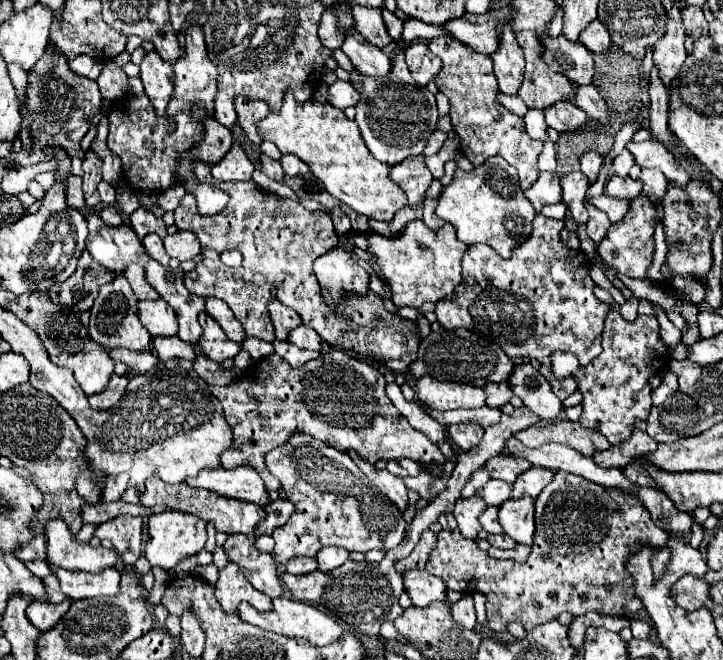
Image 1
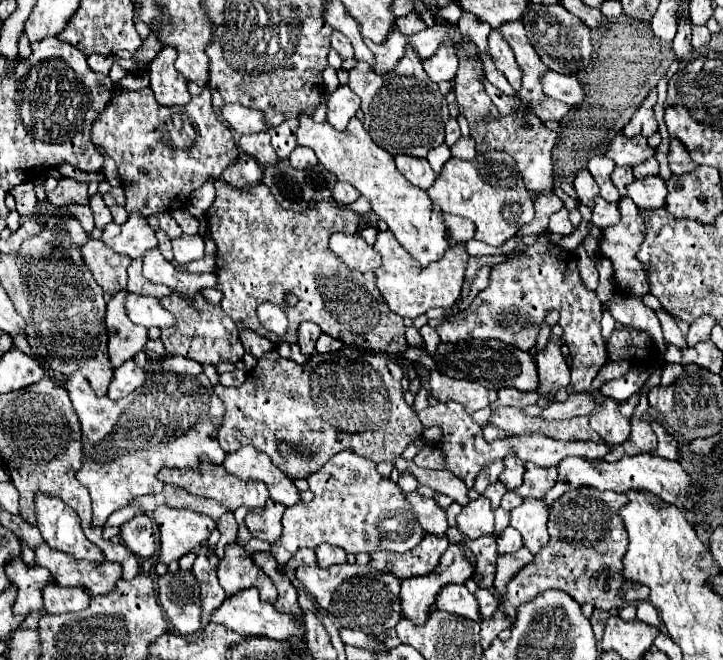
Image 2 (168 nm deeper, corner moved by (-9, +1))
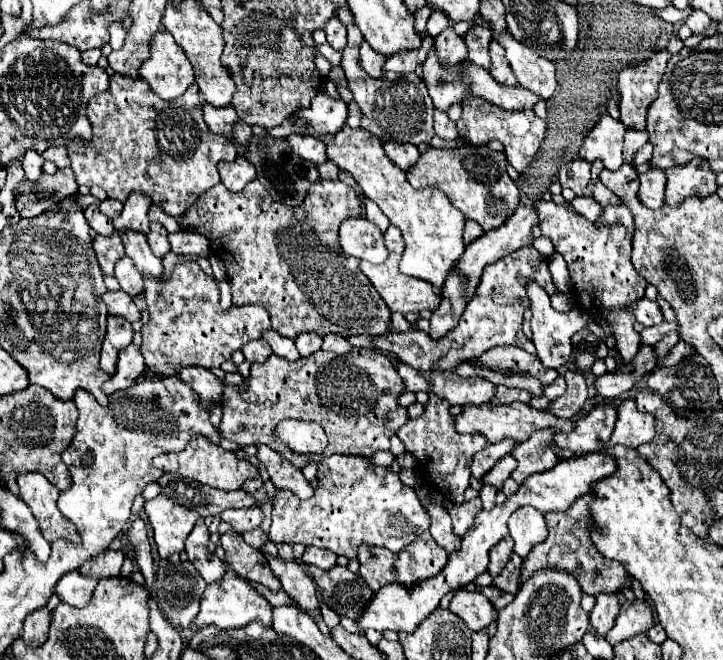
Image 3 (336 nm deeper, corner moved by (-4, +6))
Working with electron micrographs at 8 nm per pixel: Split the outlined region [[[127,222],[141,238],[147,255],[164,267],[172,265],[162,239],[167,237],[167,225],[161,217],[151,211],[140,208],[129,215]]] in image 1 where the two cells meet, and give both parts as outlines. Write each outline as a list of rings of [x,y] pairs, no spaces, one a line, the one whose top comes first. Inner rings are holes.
[[[140,208],[137,211],[133,211],[129,215],[127,222],[135,233],[141,238],[145,238],[148,233],[157,234],[161,239],[167,237],[167,225],[161,217],[156,217],[151,211]]]
[[[148,233],[145,235],[145,238],[142,239],[142,242],[150,258],[155,259],[155,261],[161,263],[164,267],[172,265],[161,237],[158,237],[157,234],[154,233]]]

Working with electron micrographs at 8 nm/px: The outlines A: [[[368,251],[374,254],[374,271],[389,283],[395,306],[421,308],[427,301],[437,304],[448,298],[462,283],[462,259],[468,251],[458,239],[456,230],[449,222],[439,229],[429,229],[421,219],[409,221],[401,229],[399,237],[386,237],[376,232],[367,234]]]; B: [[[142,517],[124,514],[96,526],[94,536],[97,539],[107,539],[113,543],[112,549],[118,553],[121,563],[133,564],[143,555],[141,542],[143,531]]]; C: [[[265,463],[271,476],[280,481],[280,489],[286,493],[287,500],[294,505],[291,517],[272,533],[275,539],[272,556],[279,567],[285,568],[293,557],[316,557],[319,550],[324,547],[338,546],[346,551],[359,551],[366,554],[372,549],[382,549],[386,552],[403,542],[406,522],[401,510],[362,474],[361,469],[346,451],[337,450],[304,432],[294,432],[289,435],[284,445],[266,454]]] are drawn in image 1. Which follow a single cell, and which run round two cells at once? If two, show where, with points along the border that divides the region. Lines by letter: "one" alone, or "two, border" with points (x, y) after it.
A: one
B: one
C: one

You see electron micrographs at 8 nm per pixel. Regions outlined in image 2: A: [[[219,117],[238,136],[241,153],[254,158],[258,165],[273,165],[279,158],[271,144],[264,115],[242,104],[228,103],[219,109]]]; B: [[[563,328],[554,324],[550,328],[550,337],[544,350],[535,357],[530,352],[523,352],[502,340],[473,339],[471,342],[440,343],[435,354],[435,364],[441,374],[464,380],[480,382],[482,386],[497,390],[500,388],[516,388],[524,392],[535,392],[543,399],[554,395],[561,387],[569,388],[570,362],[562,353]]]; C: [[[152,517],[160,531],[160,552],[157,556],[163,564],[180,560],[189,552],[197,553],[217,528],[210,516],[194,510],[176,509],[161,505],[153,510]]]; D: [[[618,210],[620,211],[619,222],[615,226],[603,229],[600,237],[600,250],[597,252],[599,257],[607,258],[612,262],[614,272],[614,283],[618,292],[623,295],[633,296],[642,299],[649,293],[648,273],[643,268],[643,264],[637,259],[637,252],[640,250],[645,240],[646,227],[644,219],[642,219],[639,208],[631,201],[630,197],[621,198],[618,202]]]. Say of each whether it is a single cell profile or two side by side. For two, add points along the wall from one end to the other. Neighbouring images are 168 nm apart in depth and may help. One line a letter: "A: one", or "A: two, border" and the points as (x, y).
A: two, border (268, 131), (242, 134), (238, 137)
B: two, border (535, 357), (534, 362), (538, 377), (537, 390)
C: one
D: one

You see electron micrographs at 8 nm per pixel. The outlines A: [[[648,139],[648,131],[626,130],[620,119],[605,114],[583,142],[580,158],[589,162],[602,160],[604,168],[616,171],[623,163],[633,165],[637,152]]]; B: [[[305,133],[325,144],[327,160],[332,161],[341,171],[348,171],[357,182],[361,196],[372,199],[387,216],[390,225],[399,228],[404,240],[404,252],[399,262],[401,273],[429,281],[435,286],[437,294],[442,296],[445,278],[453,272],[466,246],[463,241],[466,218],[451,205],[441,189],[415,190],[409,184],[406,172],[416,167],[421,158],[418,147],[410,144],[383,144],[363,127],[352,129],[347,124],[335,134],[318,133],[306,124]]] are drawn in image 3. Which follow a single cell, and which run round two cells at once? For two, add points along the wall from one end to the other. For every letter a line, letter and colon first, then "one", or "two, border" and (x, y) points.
A: two, border (626, 130), (621, 147), (621, 156), (624, 162)
B: two, border (384, 144), (383, 149), (386, 156), (405, 172)

